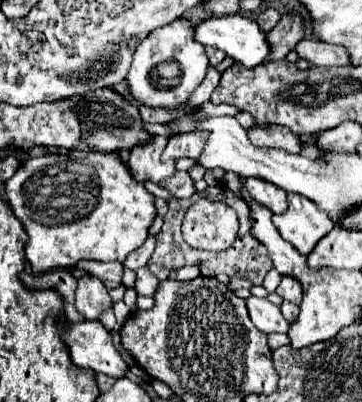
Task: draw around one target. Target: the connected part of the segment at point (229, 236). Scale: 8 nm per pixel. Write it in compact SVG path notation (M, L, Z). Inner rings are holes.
M199 198L189 206L189 210L191 214L195 214L195 222L197 218L201 222L203 218L209 216L209 220L205 222L205 228L201 228L201 224L195 224L195 228L189 228L185 226L185 220L183 220L183 238L191 248L227 250L233 244L239 228L239 220L231 206L227 206L225 202Z

